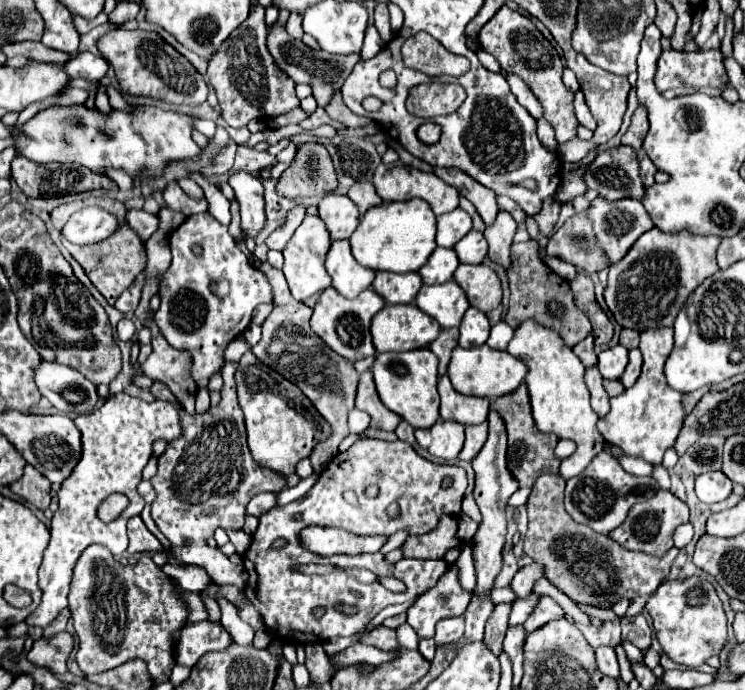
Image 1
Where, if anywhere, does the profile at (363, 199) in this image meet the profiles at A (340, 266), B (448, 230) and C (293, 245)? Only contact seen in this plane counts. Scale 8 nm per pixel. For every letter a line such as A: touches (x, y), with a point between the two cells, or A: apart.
A: apart
B: apart
C: apart

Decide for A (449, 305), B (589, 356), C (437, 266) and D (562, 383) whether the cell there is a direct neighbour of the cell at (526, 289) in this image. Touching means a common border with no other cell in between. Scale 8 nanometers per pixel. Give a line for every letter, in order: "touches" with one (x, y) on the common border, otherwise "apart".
A: apart
B: touches (581, 341)
C: apart
D: touches (547, 327)

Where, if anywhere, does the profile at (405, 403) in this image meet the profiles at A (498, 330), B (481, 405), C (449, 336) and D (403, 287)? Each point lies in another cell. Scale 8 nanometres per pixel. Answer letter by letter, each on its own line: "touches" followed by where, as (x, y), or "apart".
A: apart
B: touches (439, 406)
C: touches (432, 351)
D: apart

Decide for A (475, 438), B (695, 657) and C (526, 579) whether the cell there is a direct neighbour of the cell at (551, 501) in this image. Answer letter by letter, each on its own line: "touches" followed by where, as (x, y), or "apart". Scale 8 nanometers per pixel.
A: apart
B: touches (654, 592)
C: touches (543, 564)

